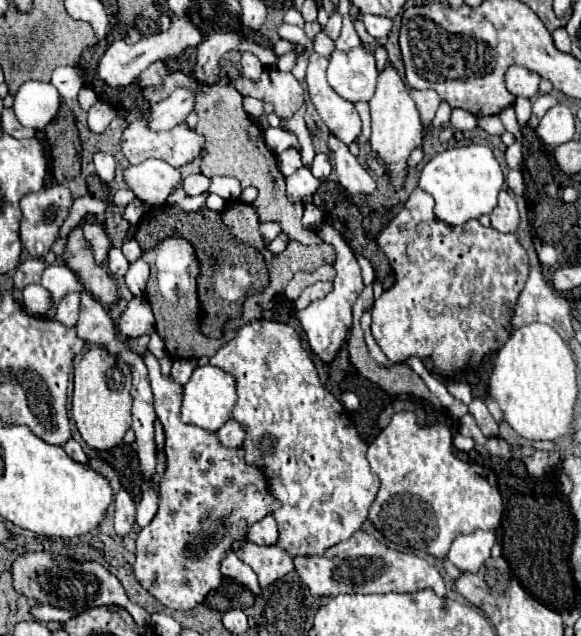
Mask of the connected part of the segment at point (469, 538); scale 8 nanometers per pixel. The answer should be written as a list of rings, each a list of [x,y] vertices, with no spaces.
[[[474,531],[470,535],[458,535],[450,547],[448,561],[462,573],[476,573],[486,559],[496,537],[492,531]]]

